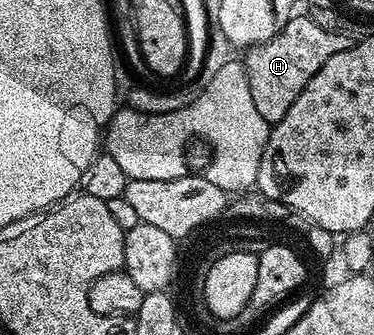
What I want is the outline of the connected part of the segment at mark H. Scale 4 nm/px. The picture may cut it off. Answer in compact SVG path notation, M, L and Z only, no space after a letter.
M294 16L270 40L251 47L247 51L248 58L243 59L244 71L248 73L250 80L250 96L254 96L254 105L262 115L262 120L274 124L286 116L290 104L298 100L298 92L310 84L314 72L330 60L338 52L342 52L349 46L350 40L341 34L326 32L326 28L318 28L310 16Z

